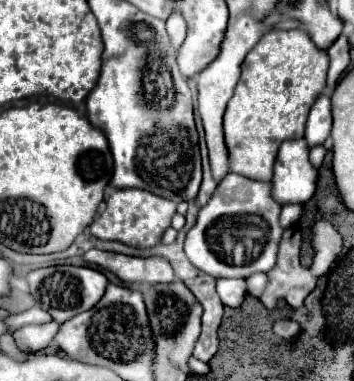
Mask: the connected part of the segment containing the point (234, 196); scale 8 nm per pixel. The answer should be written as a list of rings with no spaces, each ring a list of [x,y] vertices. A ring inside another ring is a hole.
[[[226,174],[222,178],[222,182],[218,184],[216,192],[212,194],[212,198],[208,200],[208,204],[200,208],[194,228],[188,230],[186,240],[184,240],[184,252],[196,268],[200,268],[202,272],[206,272],[214,278],[248,278],[254,272],[268,272],[276,264],[276,250],[278,250],[278,242],[282,236],[282,228],[278,224],[278,214],[280,214],[280,206],[270,198],[268,182],[252,182],[238,174]],[[226,216],[260,216],[264,220],[264,224],[268,226],[262,252],[250,264],[234,266],[234,264],[226,262],[224,252],[222,252],[222,218],[226,218]]]

